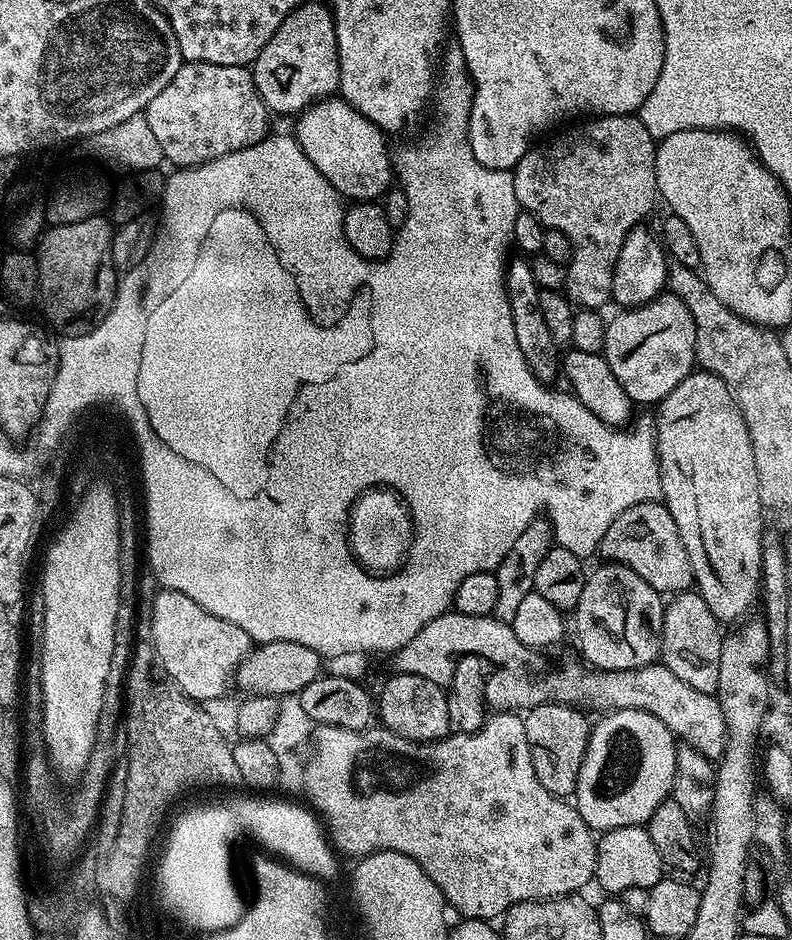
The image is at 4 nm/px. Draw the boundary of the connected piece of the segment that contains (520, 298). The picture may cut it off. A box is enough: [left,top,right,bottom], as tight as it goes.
[504,259,562,386]

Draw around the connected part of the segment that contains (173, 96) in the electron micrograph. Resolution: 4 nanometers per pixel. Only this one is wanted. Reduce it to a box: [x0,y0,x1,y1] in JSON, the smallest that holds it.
[142,62,270,169]

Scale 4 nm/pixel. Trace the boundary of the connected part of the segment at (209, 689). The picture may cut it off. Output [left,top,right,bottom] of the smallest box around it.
[152,588,254,701]

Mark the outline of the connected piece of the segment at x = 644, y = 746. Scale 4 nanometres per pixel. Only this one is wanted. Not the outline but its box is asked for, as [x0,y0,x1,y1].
[574,708,678,834]

